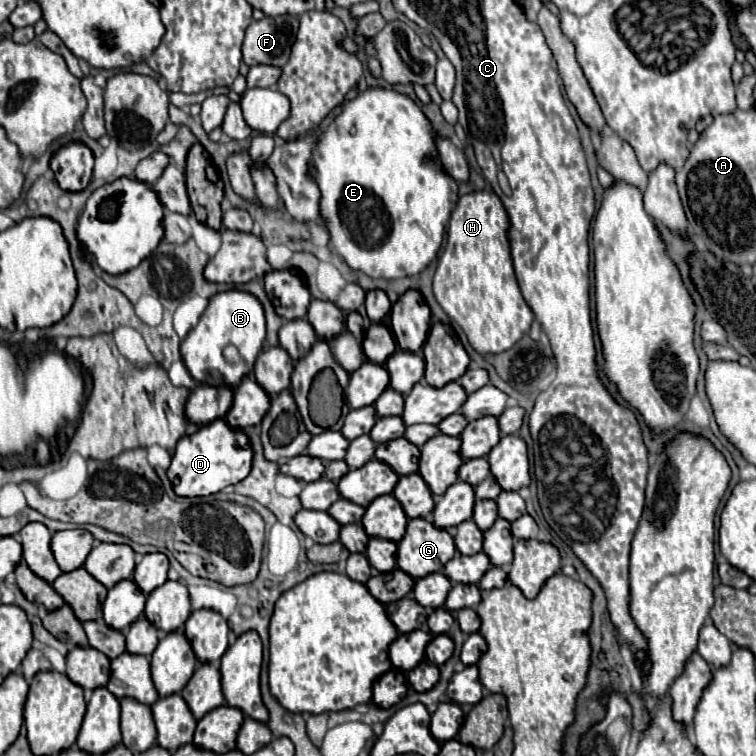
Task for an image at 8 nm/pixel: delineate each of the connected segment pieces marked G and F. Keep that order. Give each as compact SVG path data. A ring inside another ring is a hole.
M410 519L406 535L398 541L396 563L410 577L420 579L442 567L454 557L454 537L428 519Z
M280 15L280 17L264 17L260 21L252 21L246 29L246 39L242 45L242 61L252 65L272 65L284 67L292 43L298 31L296 15Z

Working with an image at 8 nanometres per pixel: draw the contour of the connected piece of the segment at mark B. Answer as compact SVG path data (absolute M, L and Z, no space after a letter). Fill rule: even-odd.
M230 289L210 297L210 303L202 313L198 325L180 343L180 351L190 375L198 383L206 383L214 387L224 387L224 385L234 387L240 383L242 377L252 375L252 367L262 349L264 339L266 339L266 321L264 321L262 303L246 291ZM228 343L234 343L240 351L238 365L228 365L222 357L222 349Z

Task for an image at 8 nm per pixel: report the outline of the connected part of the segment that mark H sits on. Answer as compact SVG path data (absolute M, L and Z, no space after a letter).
M472 191L462 195L450 215L448 223L448 237L444 255L438 259L438 267L434 273L434 295L442 309L464 329L470 345L478 353L502 353L510 349L524 333L528 333L530 323L534 321L534 313L524 301L512 259L510 259L510 241L508 241L508 215L502 207L502 201L494 191Z

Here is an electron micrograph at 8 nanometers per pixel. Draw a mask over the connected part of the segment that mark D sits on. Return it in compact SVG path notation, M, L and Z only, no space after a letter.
M216 419L210 425L202 425L196 433L184 435L176 451L172 455L172 465L168 469L168 477L172 481L172 487L176 495L182 497L202 497L222 491L228 485L234 485L242 481L252 467L252 447L250 439L244 431L234 431L232 427L226 427L224 419Z

